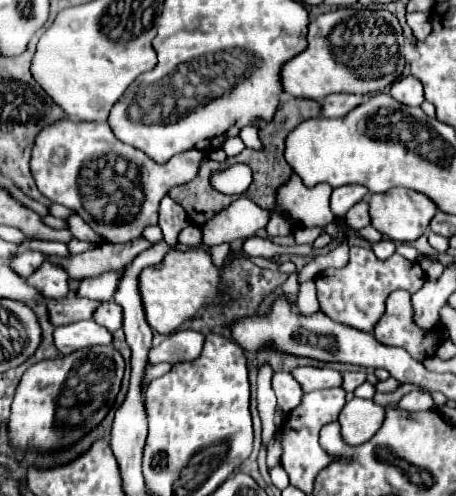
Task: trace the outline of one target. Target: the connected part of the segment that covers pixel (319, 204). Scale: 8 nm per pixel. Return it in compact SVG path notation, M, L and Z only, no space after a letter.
M297 174L289 178L289 182L277 192L277 206L269 214L269 222L265 226L265 232L269 236L291 236L295 228L305 226L305 228L325 228L327 224L333 222L333 212L329 208L329 196L331 196L331 186L329 184L317 184L313 188L307 188Z

